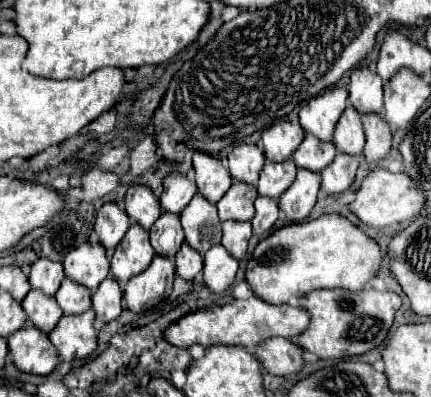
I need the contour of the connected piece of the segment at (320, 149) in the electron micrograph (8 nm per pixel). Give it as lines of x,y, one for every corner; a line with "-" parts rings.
307,134
303,144
295,150
293,160
295,160
297,168
305,168
305,170
319,174
323,168
327,168
333,162
335,154
337,154
337,150
335,150
333,142
323,142
319,138

